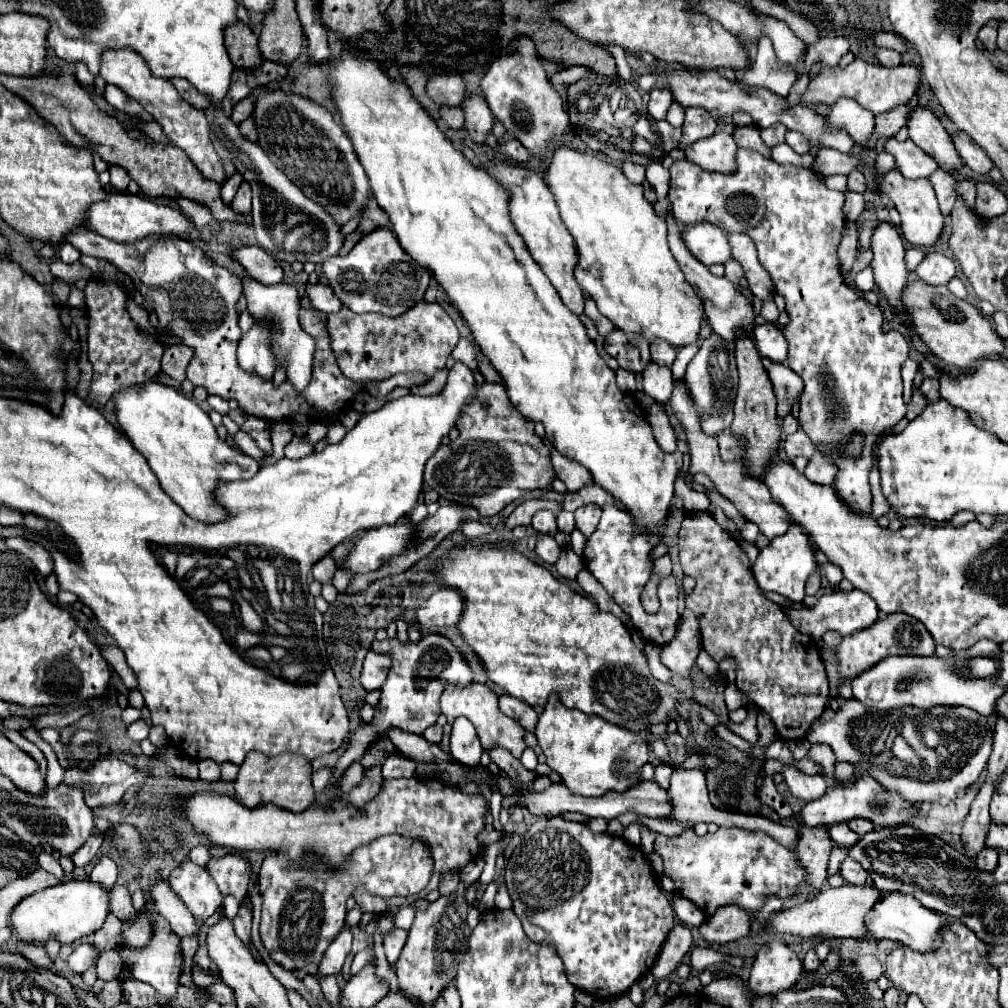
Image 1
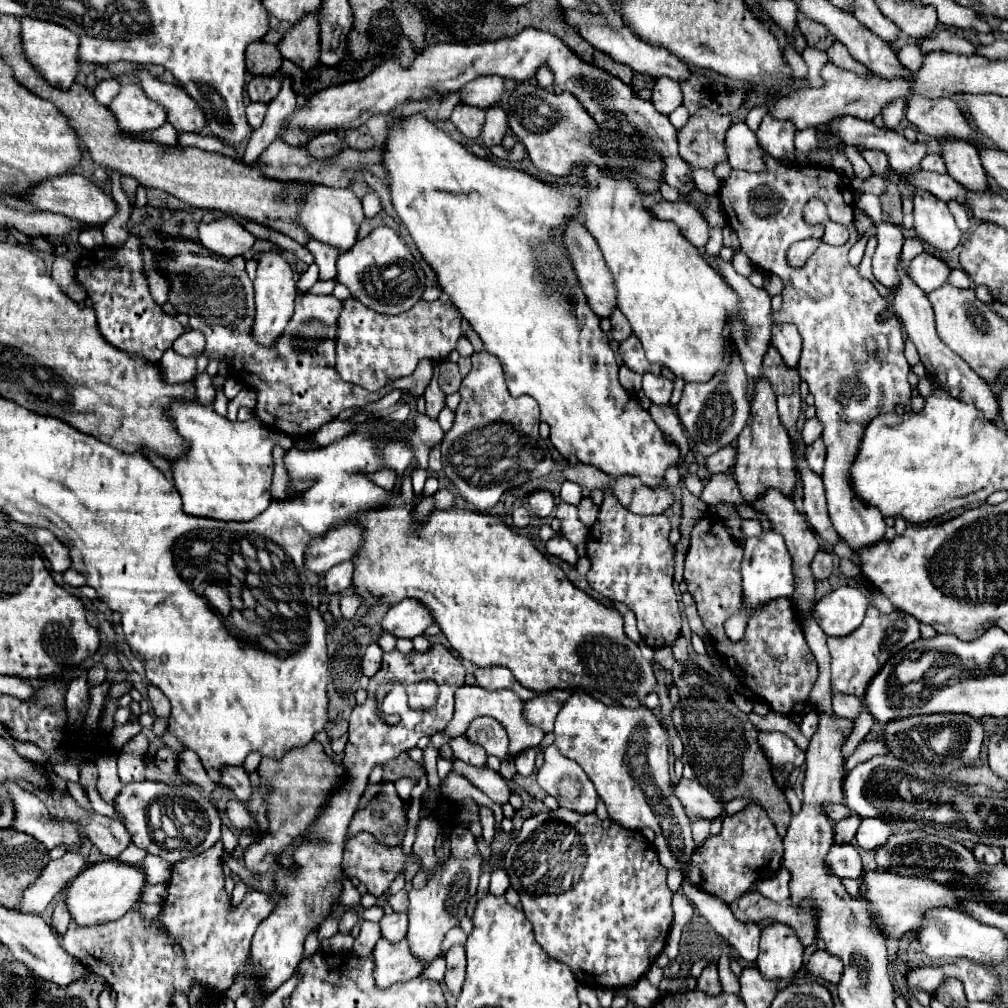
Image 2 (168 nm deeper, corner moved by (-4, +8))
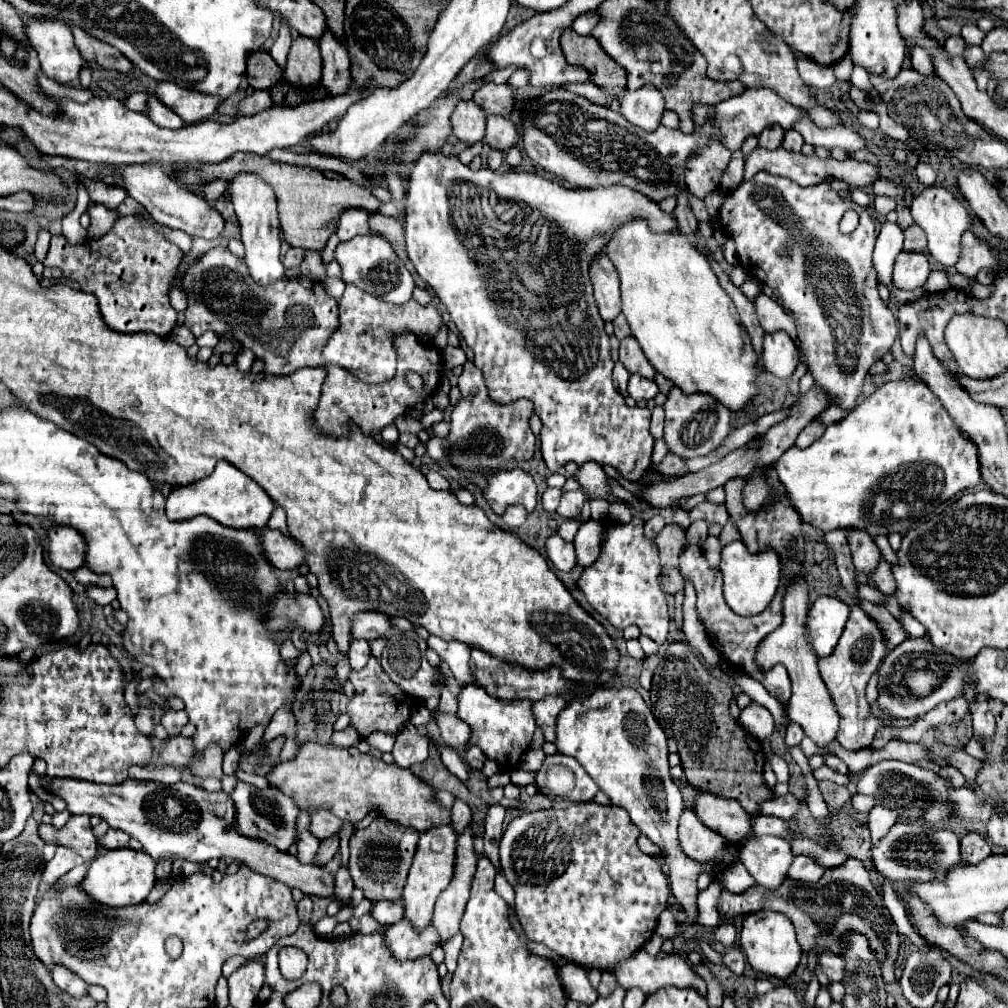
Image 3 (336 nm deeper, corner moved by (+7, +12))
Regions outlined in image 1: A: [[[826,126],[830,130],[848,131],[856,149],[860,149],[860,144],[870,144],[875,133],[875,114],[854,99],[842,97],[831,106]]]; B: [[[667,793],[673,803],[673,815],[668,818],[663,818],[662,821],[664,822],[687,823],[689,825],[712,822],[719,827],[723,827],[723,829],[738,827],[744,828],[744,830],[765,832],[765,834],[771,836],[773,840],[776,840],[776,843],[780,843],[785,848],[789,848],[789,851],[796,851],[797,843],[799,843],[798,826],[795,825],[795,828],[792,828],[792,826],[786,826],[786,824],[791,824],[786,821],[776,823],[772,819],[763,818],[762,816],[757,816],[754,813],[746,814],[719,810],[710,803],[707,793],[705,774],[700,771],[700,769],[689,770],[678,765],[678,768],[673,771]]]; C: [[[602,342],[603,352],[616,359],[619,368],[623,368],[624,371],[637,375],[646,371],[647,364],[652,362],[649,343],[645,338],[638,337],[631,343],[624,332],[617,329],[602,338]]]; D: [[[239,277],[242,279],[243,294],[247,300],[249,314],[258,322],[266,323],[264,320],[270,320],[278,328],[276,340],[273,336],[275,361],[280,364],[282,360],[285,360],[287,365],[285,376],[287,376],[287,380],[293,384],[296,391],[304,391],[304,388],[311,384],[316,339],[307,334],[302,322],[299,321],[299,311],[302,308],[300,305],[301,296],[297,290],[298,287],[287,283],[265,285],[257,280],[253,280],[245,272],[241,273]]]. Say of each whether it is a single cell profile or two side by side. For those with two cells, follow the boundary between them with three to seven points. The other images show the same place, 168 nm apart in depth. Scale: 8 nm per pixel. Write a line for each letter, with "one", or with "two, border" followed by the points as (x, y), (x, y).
A: one
B: one
C: one
D: one

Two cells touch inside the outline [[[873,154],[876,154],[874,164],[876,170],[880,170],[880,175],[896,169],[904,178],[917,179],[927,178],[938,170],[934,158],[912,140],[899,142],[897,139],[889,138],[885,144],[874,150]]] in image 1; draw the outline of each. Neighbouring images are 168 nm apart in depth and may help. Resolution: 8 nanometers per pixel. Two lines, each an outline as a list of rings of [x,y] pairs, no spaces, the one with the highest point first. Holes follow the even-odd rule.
[[[889,138],[881,148],[891,154],[895,160],[894,169],[898,170],[904,178],[917,179],[927,178],[938,170],[934,158],[924,152],[912,140],[899,142],[897,139]]]
[[[879,147],[877,150],[874,150],[873,154],[876,154],[874,164],[876,164],[876,170],[880,170],[880,175],[894,169],[895,160],[893,156],[885,152],[883,148]]]

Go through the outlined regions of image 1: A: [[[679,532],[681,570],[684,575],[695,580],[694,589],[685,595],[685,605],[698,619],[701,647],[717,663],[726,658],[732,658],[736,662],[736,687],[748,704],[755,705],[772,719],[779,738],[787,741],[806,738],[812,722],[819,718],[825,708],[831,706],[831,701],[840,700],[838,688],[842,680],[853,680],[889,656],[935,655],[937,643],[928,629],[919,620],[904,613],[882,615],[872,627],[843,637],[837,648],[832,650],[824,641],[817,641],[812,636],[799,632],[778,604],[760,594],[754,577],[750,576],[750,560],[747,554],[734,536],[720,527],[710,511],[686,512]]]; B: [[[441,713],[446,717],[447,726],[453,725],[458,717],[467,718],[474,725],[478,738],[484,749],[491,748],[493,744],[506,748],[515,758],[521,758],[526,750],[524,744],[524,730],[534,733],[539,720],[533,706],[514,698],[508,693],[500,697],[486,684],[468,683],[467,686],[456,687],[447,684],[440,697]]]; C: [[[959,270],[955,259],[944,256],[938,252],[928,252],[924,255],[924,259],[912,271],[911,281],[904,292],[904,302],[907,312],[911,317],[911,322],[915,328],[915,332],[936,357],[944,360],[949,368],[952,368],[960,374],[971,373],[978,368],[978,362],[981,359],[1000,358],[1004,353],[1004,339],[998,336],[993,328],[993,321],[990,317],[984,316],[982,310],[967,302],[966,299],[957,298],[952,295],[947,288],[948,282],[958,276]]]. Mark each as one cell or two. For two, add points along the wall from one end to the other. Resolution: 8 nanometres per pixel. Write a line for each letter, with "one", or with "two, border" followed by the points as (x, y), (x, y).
A: two, border (817, 641), (816, 647), (828, 681), (827, 697), (829, 699), (825, 703), (825, 707)
B: two, border (499, 697), (499, 709), (505, 715), (514, 719), (524, 729)
C: two, border (912, 276), (933, 285), (946, 285)

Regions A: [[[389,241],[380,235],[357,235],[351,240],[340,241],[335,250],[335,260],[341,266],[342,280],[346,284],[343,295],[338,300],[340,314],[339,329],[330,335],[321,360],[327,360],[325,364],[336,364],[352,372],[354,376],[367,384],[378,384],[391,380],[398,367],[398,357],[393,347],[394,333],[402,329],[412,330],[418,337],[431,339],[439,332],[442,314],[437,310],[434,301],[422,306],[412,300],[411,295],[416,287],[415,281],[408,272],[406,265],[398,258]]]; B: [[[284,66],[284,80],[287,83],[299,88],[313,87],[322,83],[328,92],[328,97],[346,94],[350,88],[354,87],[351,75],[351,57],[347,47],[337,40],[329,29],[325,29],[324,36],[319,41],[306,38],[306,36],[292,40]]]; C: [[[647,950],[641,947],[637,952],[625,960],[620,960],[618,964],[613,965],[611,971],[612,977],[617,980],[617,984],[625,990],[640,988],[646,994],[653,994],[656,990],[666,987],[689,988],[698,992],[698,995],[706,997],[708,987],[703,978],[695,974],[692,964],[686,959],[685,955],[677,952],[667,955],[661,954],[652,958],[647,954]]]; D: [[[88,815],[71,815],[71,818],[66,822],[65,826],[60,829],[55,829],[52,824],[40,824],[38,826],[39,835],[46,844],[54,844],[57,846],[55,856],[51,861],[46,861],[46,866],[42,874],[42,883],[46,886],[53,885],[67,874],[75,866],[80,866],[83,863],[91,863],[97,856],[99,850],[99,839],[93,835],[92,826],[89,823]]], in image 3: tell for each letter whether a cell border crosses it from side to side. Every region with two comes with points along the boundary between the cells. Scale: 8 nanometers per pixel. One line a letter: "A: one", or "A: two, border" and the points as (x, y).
A: two, border (346, 285), (353, 283), (361, 289), (393, 303), (411, 300)
B: two, border (319, 41), (319, 52), (322, 57), (322, 82)
C: one
D: two, border (57, 847), (64, 845), (73, 849), (84, 862)

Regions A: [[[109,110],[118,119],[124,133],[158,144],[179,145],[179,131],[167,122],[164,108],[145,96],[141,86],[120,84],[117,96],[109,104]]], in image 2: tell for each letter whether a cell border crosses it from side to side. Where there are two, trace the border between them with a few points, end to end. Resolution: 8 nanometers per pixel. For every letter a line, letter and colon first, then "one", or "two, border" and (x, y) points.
A: two, border (166, 121), (152, 131), (136, 135)

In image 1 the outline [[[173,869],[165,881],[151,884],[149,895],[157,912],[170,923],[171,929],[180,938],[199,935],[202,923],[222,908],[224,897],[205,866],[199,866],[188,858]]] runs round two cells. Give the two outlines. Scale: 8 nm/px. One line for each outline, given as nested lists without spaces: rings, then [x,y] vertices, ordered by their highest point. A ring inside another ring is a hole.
[[[189,858],[180,862],[173,869],[165,882],[168,883],[172,892],[175,892],[177,898],[180,898],[180,901],[190,910],[196,924],[202,925],[208,917],[222,908],[223,905],[224,897],[221,896],[216,881],[205,866],[199,866]]]
[[[157,881],[151,885],[149,895],[153,899],[153,905],[163,919],[170,923],[173,932],[180,938],[199,935],[202,925],[196,924],[190,910],[172,892],[168,883]]]

